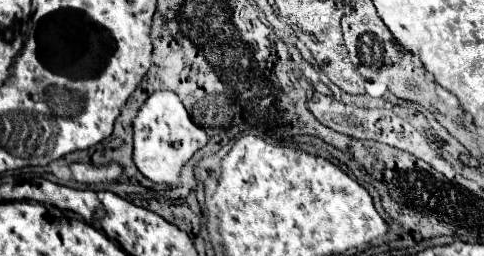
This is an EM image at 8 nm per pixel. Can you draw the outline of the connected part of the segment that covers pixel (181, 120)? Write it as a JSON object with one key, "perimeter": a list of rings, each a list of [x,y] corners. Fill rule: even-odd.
{"perimeter":[[[163,89],[151,93],[143,103],[143,107],[139,109],[133,121],[133,141],[135,141],[133,161],[137,169],[155,183],[175,185],[181,167],[191,159],[191,155],[197,149],[201,149],[207,143],[207,133],[191,121],[179,95],[175,95],[175,91]]]}

